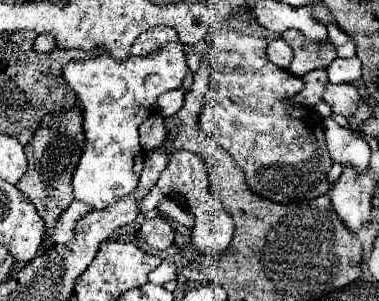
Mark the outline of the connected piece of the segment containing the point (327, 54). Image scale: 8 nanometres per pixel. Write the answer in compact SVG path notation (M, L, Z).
M294 31L282 33L282 39L294 49L294 59L288 71L296 77L302 77L314 69L326 69L336 59L336 49L330 41L310 41L302 37L302 33L298 35Z

